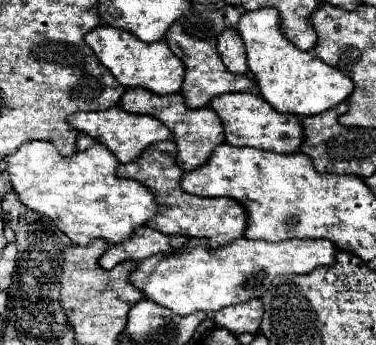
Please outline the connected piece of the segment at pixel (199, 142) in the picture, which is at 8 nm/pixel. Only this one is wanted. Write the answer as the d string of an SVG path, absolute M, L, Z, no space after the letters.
M128 87L124 91L124 97L120 99L120 107L124 111L128 111L128 113L156 117L158 121L168 125L168 129L172 129L172 137L176 141L176 165L182 171L194 171L196 167L206 163L206 159L210 157L210 153L212 153L212 149L216 145L224 143L222 125L220 125L218 115L210 107L188 109L184 105L184 99L180 97L180 93L174 93L174 95L154 95L154 93L144 93L142 89L136 89L136 87Z

